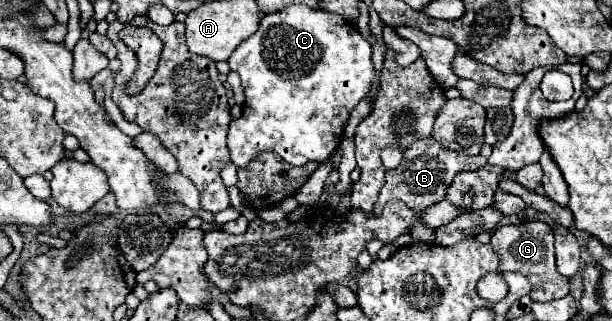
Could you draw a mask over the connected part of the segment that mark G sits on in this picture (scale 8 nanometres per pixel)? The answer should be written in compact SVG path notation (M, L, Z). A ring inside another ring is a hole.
M524 221L520 225L500 225L492 233L490 245L500 259L502 271L518 271L532 283L530 297L532 301L552 301L568 295L568 279L558 275L554 265L554 235L552 227L544 221Z

